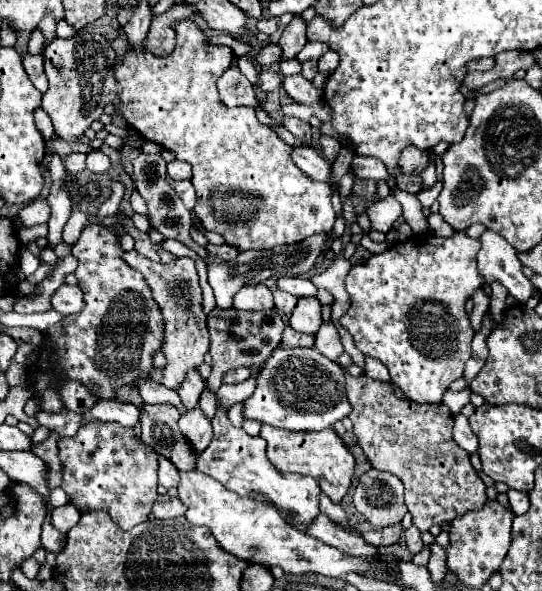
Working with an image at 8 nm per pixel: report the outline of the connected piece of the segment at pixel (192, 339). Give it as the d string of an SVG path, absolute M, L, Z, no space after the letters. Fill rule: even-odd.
M127 251L123 261L141 271L147 279L149 287L153 289L153 297L159 303L159 309L165 317L165 337L163 337L163 353L167 357L167 367L163 369L163 385L169 389L179 389L189 369L199 367L203 363L203 355L209 351L209 331L207 331L207 315L203 313L203 297L199 275L195 269L193 259L177 259L175 263L161 265L149 261L147 257L139 255L137 251Z

